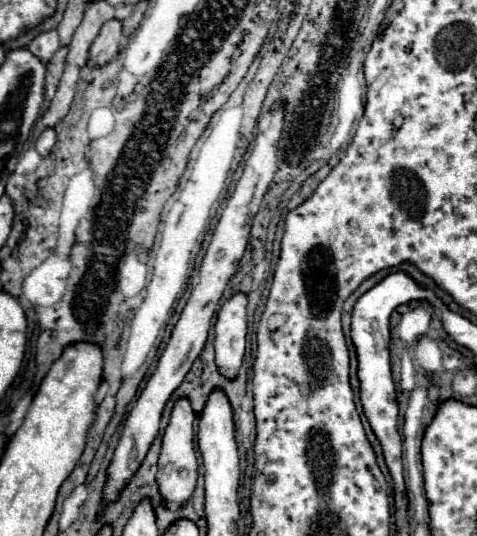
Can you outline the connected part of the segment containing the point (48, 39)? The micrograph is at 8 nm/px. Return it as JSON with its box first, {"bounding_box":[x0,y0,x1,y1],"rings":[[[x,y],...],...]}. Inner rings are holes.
{"bounding_box":[29,29,59,63],"rings":[[[55,29],[43,31],[41,35],[37,35],[37,37],[29,43],[29,51],[31,51],[33,55],[37,55],[43,63],[47,63],[57,49],[59,49],[59,37],[57,37],[57,31],[55,31]]]}

